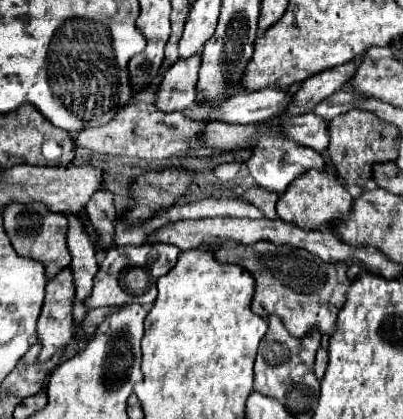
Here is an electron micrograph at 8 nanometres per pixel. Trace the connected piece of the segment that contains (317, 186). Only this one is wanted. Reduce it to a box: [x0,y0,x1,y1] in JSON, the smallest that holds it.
[278,163,352,229]

